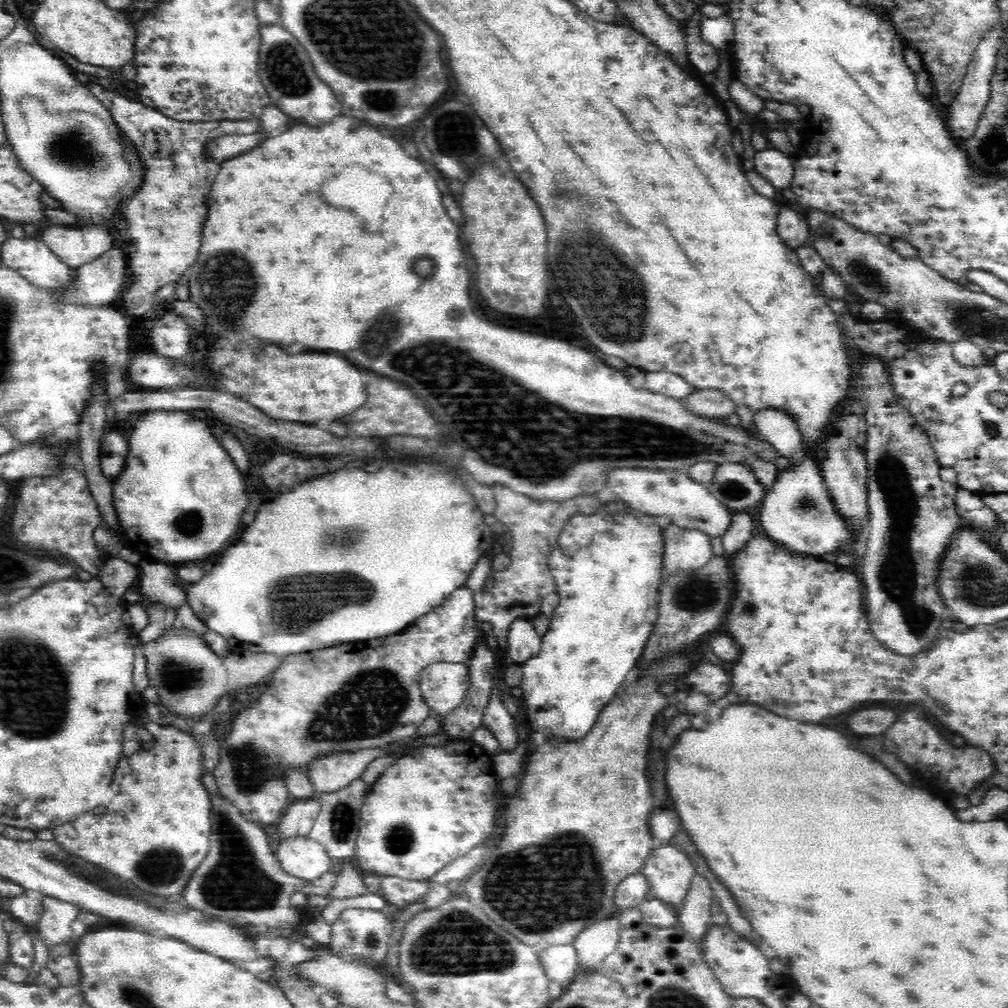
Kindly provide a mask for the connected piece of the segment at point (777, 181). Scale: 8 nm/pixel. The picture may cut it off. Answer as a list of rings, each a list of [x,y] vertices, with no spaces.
[[[766,148],[755,153],[755,168],[776,189],[786,192],[793,179],[793,160],[776,149]]]

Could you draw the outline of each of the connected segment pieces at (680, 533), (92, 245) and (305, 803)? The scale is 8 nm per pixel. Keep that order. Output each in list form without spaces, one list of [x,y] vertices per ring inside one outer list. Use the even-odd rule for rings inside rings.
[[[668,523],[664,530],[666,543],[664,571],[704,566],[714,557],[714,536],[694,527],[682,527],[678,523]]]
[[[94,223],[50,226],[40,232],[39,239],[68,266],[75,268],[92,262],[114,246],[111,229]]]
[[[316,796],[296,799],[284,808],[278,824],[280,834],[274,835],[308,835],[319,810],[320,803]]]

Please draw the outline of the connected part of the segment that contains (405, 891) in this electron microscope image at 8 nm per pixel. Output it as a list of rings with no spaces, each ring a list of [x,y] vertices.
[[[393,876],[384,877],[382,894],[389,903],[406,906],[421,899],[429,891],[427,880],[404,880]]]

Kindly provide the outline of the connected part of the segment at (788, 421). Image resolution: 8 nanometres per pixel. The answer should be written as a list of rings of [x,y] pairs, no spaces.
[[[764,407],[754,412],[753,416],[756,432],[770,441],[781,454],[796,456],[802,450],[804,435],[794,411]]]

